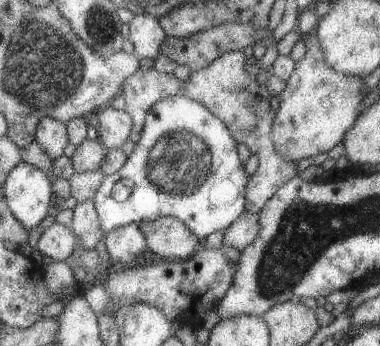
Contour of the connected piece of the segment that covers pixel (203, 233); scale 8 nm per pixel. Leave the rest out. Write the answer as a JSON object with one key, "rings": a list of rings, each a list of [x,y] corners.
{"rings":[[[201,103],[199,112],[195,112],[195,120],[191,120],[187,128],[199,132],[199,136],[211,144],[211,168],[207,168],[207,176],[203,176],[203,184],[199,184],[195,192],[187,192],[187,196],[167,196],[163,208],[159,208],[159,217],[175,217],[203,240],[212,232],[224,231],[244,211],[245,185],[250,176],[237,157],[235,141],[227,127]]]}

